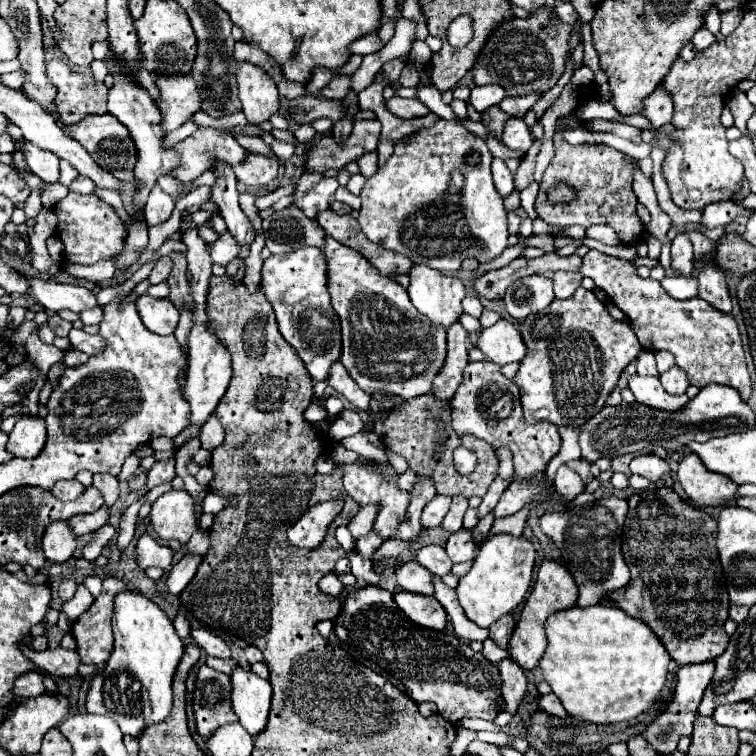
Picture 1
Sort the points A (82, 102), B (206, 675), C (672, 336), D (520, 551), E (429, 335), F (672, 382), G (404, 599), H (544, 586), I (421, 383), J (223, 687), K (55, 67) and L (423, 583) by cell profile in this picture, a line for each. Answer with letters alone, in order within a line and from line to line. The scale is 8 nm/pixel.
A K
B J
C
D
E I
F
G
H
L

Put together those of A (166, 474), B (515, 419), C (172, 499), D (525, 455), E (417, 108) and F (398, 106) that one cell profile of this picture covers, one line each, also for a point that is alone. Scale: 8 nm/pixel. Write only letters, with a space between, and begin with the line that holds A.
A
B D
C
E F

